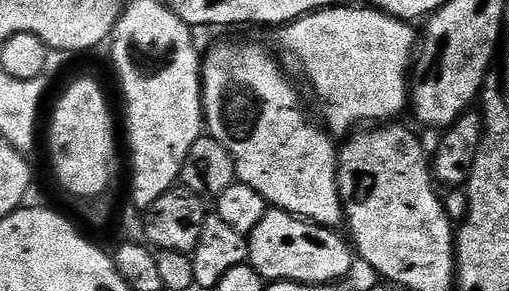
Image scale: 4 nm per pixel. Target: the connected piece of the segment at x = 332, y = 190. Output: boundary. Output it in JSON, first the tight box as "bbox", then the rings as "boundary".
{"bbox":[201,40,344,230],"boundary":[[[222,40],[219,44],[212,45],[207,52],[205,49],[204,55],[201,57],[202,114],[205,131],[214,137],[221,146],[224,146],[224,149],[231,156],[237,172],[237,179],[243,184],[252,186],[252,190],[256,190],[256,194],[264,197],[267,205],[282,208],[286,212],[291,212],[296,217],[309,220],[311,224],[320,224],[324,228],[333,228],[335,230],[341,229],[344,224],[344,213],[342,210],[342,199],[338,193],[339,149],[336,147],[336,144],[334,148],[333,142],[335,143],[335,141],[332,139],[331,133],[326,131],[325,127],[319,126],[317,123],[314,125],[312,121],[306,120],[305,114],[302,113],[302,100],[298,97],[298,92],[294,89],[293,82],[286,77],[285,70],[287,71],[287,69],[280,63],[279,57],[273,51],[271,52],[264,45],[253,44],[250,40]]]}

